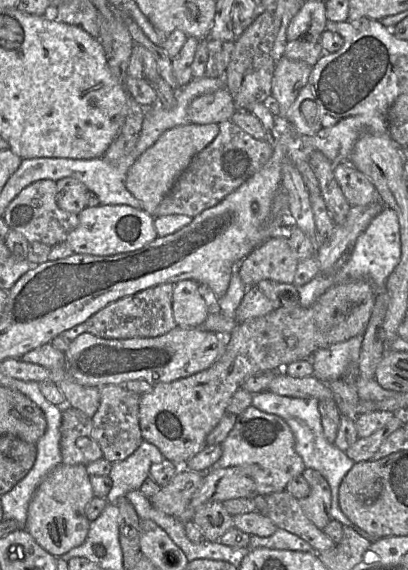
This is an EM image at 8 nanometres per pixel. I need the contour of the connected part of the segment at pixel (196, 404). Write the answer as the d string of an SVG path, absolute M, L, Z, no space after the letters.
M351 280L345 283L340 283L332 286L326 292L324 292L317 301L310 307L294 307L294 308L278 308L274 309L271 313L249 319L237 324L233 331L228 335L228 341L224 353L206 370L200 371L196 374L188 376L186 378L178 379L168 383L156 384L153 389L143 395L140 395L139 401L139 425L141 429L141 435L143 440L155 445L164 458L173 462L177 466L184 465L190 458L196 455L206 444L206 438L208 434L216 427L221 420L223 414L227 411L227 406L238 389L241 389L242 384L249 378L263 373L268 370L279 370L285 367L287 364L297 360L310 359L312 355L319 349L328 347L332 344L346 341L354 336L363 334L369 324L372 311L375 305L376 291L374 286L366 280Z

